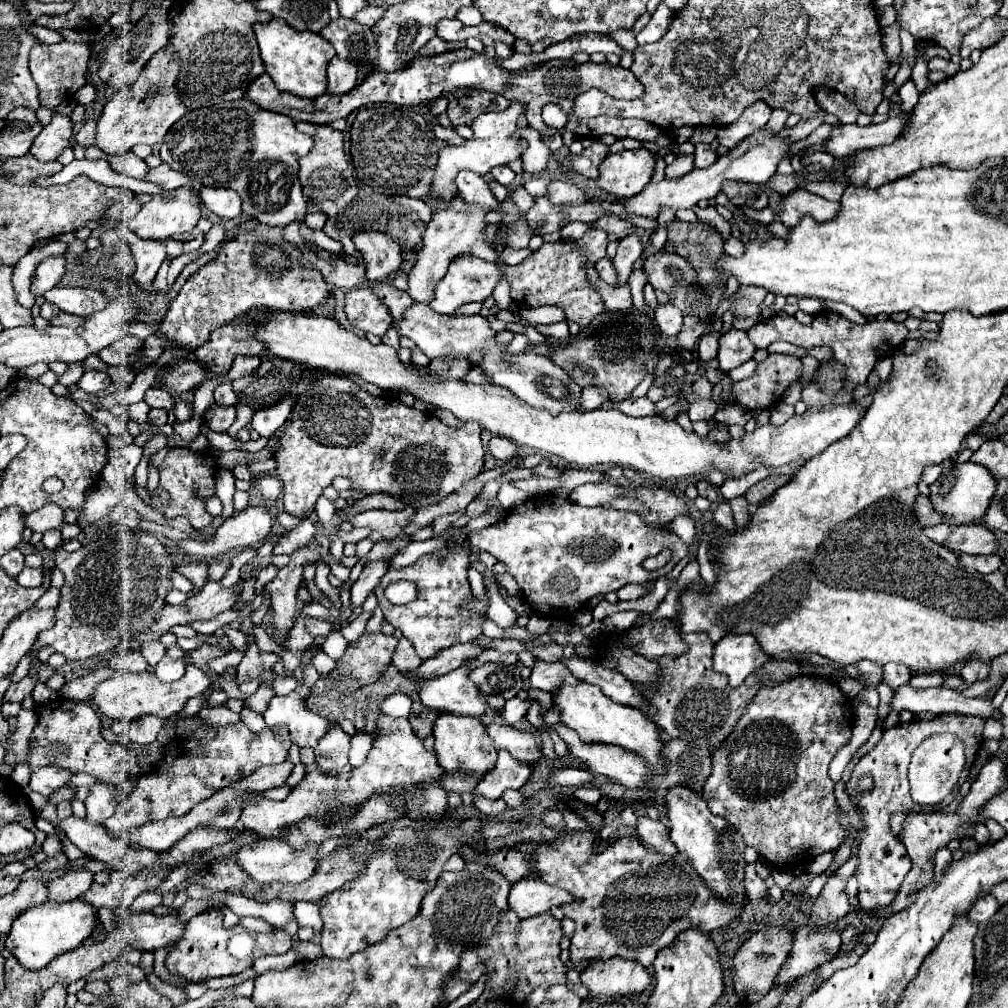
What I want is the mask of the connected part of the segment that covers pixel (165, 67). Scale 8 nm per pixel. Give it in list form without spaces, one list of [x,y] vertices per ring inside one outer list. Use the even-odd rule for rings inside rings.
[[[167,46],[159,50],[141,72],[141,78],[127,92],[117,92],[105,104],[103,114],[97,122],[95,146],[99,146],[107,154],[125,154],[135,144],[163,142],[167,130],[187,112],[175,88],[177,72],[179,62],[173,58],[173,48]]]

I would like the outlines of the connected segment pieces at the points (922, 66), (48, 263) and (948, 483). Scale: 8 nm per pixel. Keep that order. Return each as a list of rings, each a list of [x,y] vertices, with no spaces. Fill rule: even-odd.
[[[917,44],[917,62],[913,66],[913,74],[911,74],[911,80],[915,82],[917,90],[919,92],[925,92],[925,88],[931,86],[929,78],[927,78],[929,70],[927,70],[927,62],[923,60],[923,50],[921,50],[921,44]]]
[[[49,256],[37,266],[37,280],[33,286],[33,294],[43,294],[45,290],[59,284],[59,280],[65,276],[65,256]]]
[[[975,462],[965,464],[953,464],[941,472],[937,482],[933,482],[931,488],[931,504],[933,508],[945,516],[947,526],[959,526],[959,524],[975,524],[985,514],[985,508],[989,508],[989,502],[995,494],[997,480],[991,478],[989,470]]]

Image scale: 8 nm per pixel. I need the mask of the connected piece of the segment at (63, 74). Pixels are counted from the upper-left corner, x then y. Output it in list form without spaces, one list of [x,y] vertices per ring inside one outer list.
[[[61,42],[61,44],[37,44],[31,50],[29,56],[29,70],[31,76],[39,88],[39,102],[43,108],[57,108],[67,98],[71,98],[81,86],[87,84],[85,72],[87,72],[87,60],[89,60],[89,44],[85,42]]]

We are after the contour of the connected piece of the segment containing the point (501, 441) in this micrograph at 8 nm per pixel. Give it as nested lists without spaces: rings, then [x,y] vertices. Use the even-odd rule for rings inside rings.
[[[495,436],[495,438],[489,440],[489,452],[491,452],[497,460],[501,460],[501,462],[507,462],[507,460],[511,460],[513,456],[517,456],[517,450],[519,450],[517,444],[511,442],[509,438]]]

